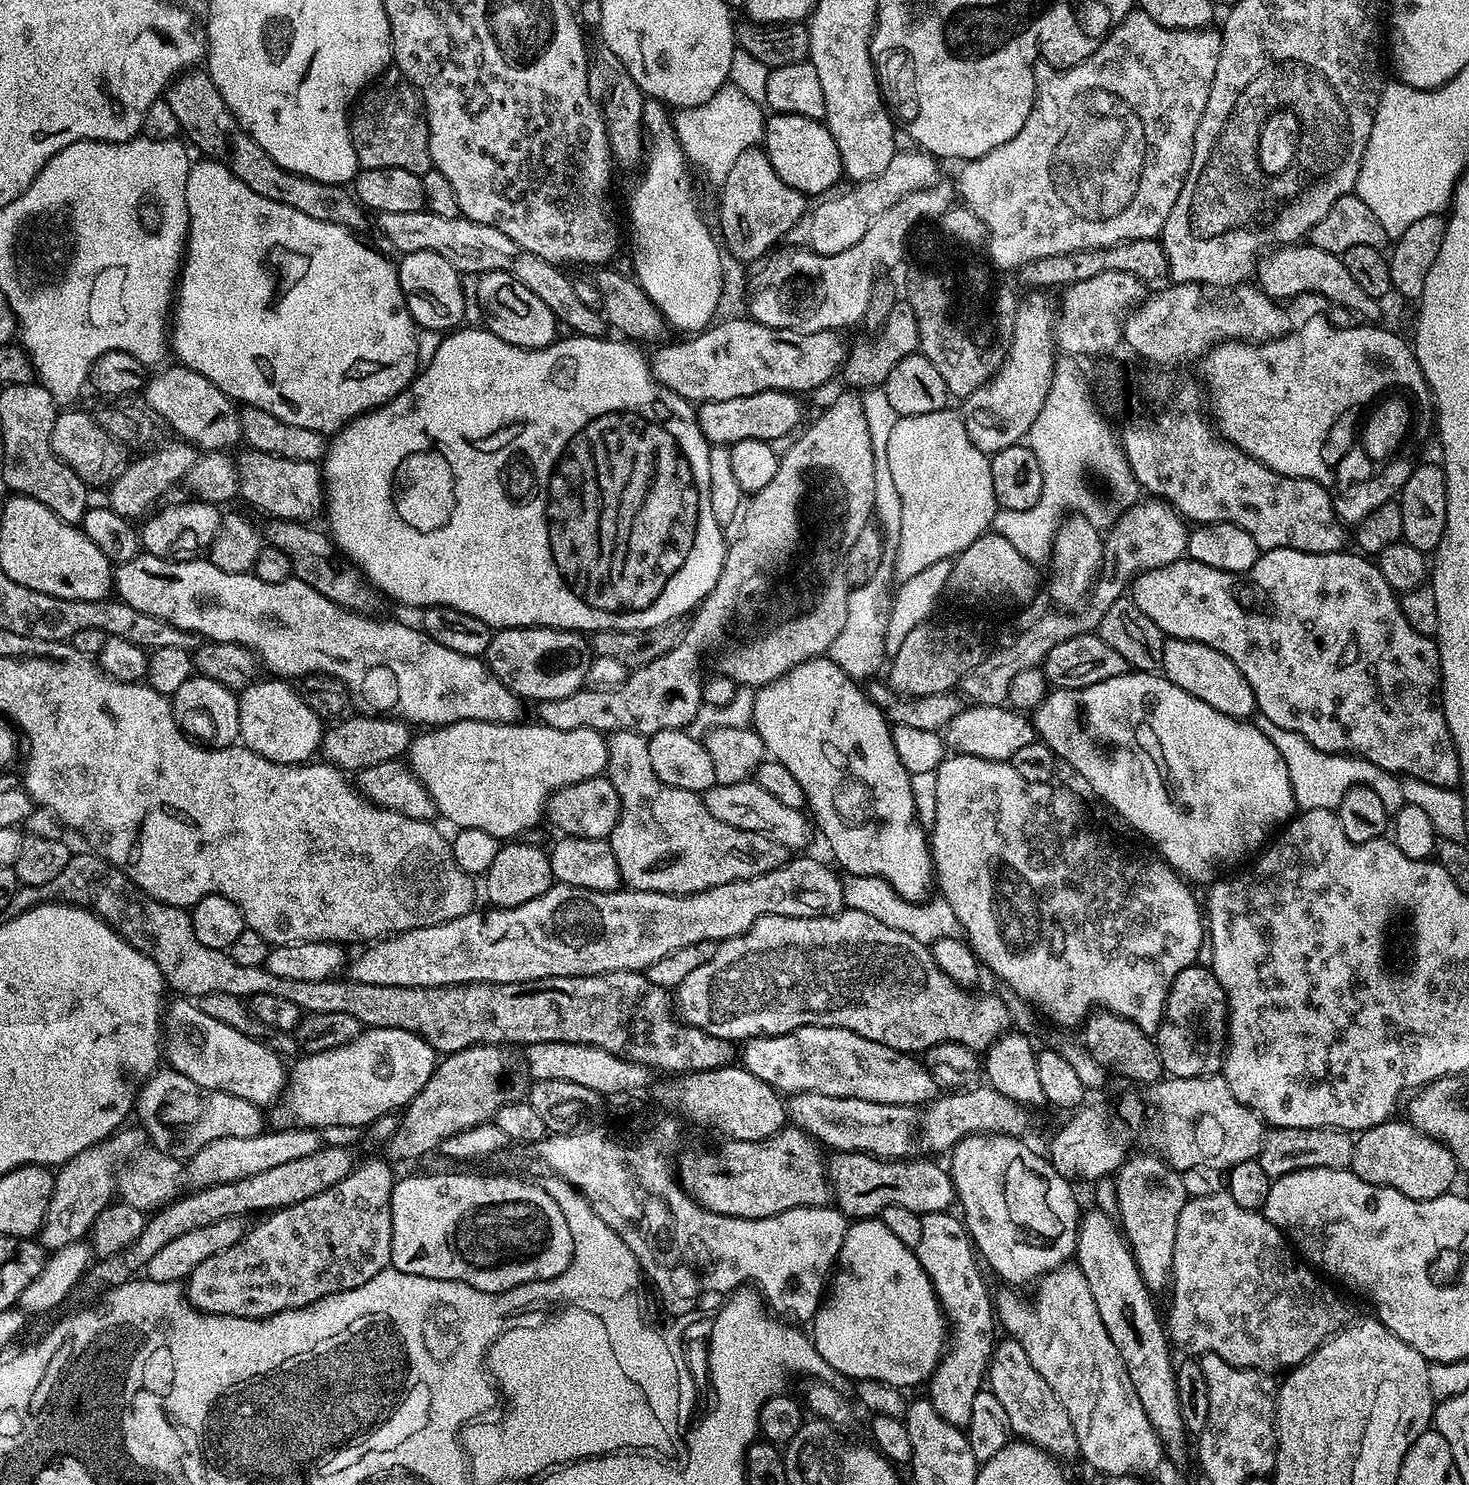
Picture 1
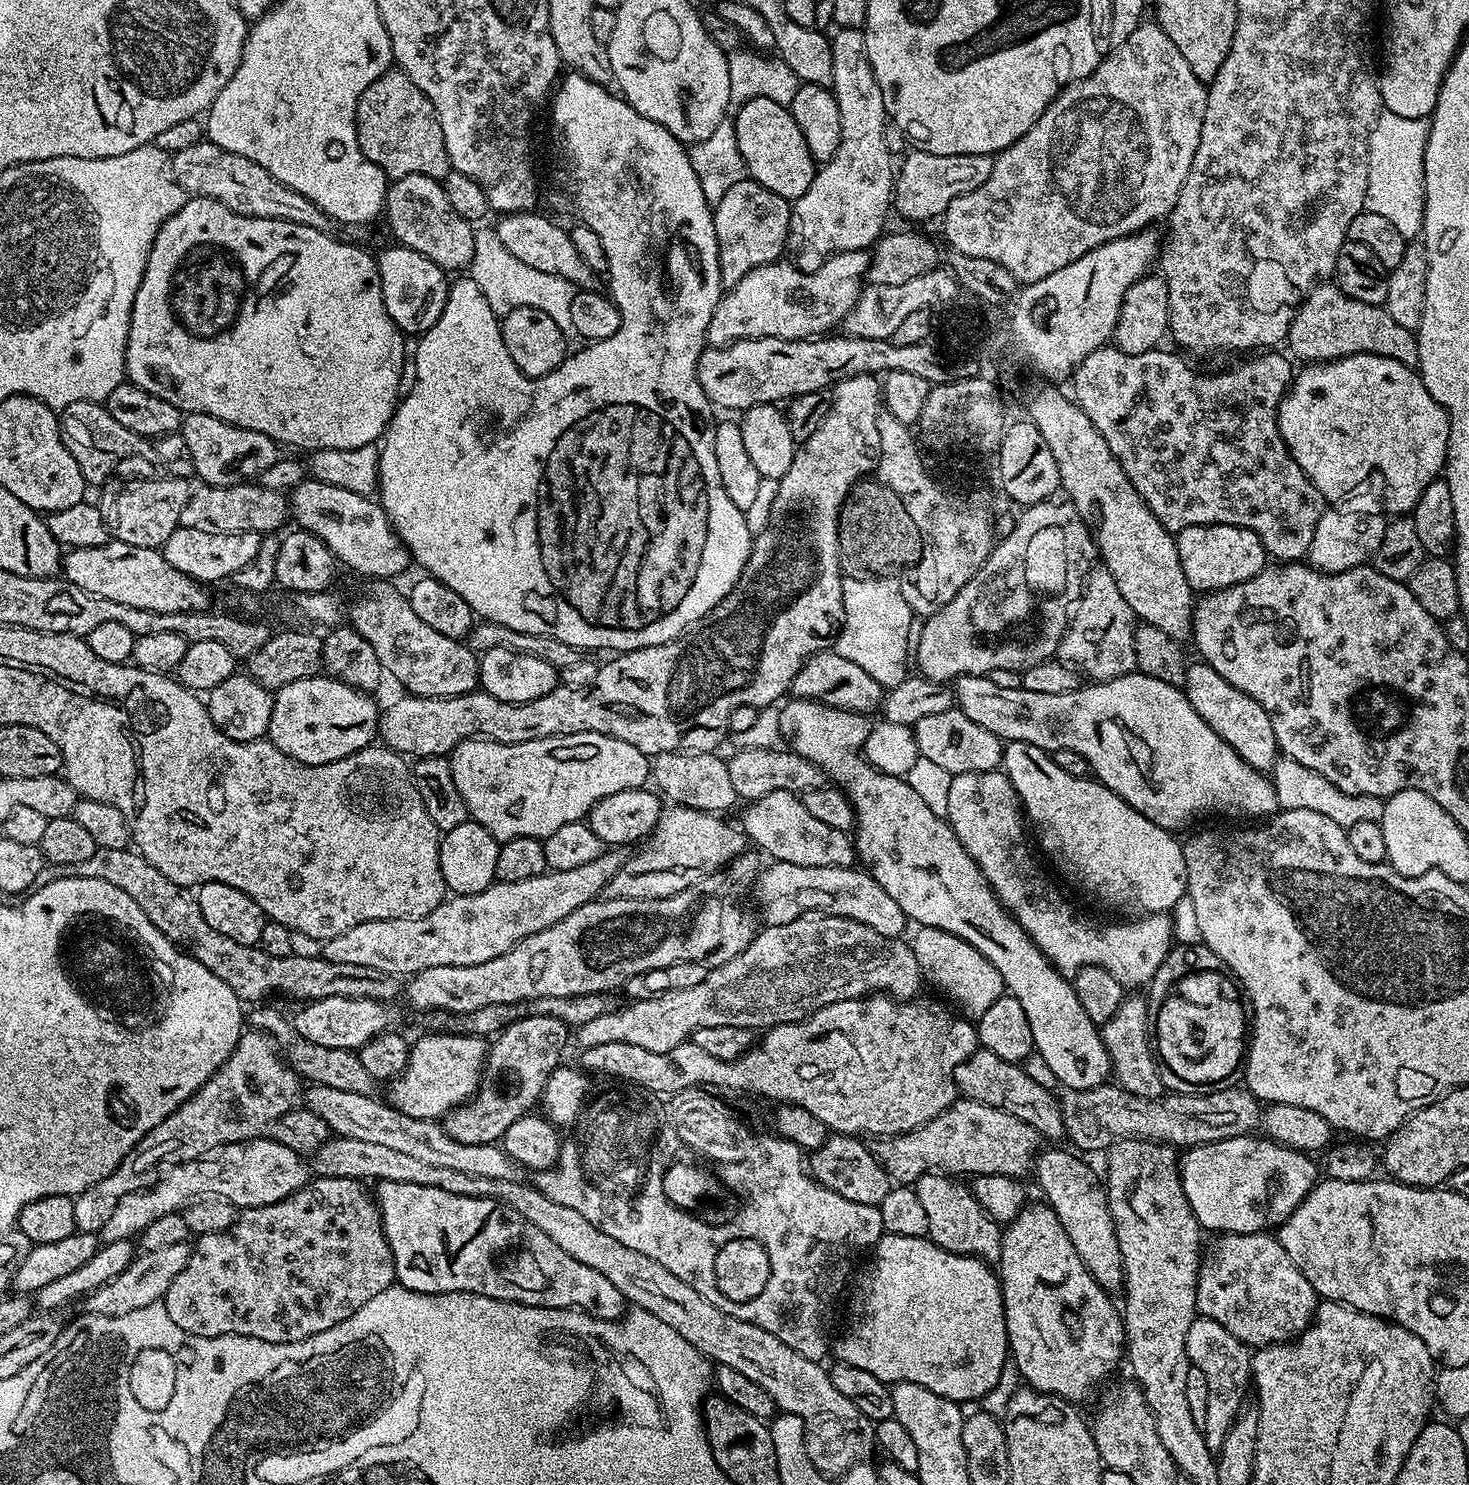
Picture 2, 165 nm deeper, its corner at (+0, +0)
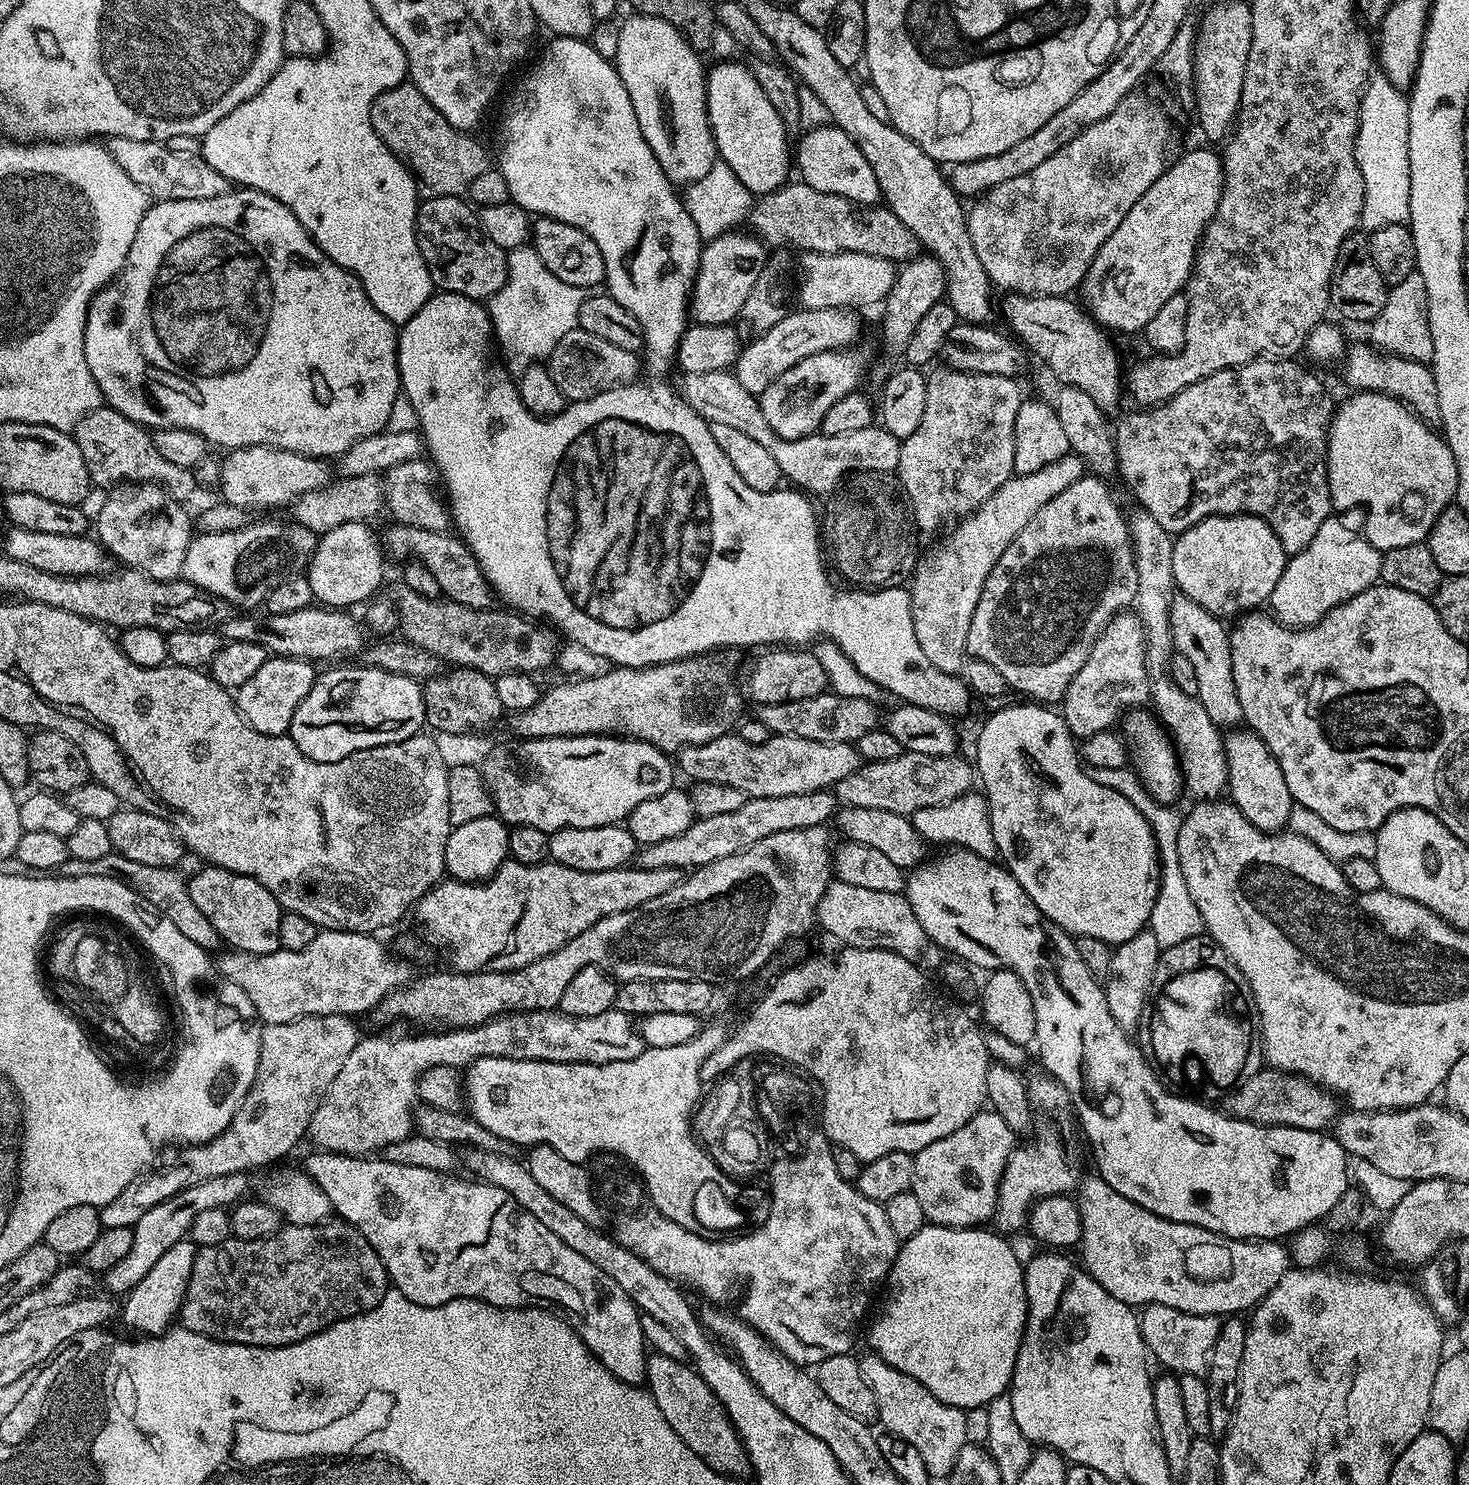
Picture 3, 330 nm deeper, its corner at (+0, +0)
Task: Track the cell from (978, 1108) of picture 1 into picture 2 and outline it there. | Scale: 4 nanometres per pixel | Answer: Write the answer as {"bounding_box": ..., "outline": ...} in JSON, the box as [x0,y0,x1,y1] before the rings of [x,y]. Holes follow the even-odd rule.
{"bounding_box":[1062,1082,1262,1152],"outline":[[[1105,1082],[1097,1088],[1086,1090],[1068,1090],[1062,1096],[1063,1123],[1062,1132],[1072,1139],[1071,1147],[1084,1152],[1100,1152],[1112,1147],[1118,1140],[1141,1138],[1170,1144],[1177,1149],[1184,1150],[1197,1144],[1209,1144],[1215,1140],[1225,1140],[1235,1136],[1247,1136],[1257,1131],[1262,1120],[1262,1104],[1256,1095],[1249,1092],[1247,1087],[1232,1088],[1233,1086],[1220,1086],[1215,1090],[1201,1090],[1198,1094],[1182,1094],[1173,1092],[1159,1098],[1143,1100],[1140,1096],[1131,1096],[1123,1088],[1112,1082]]]}

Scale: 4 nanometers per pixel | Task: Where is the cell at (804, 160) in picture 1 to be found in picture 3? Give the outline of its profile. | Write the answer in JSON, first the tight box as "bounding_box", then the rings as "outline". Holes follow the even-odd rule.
{"bounding_box":[706,63,790,197],"outline":[[[713,63],[706,72],[708,81],[708,121],[716,139],[719,159],[742,178],[742,186],[757,197],[782,187],[789,179],[790,133],[747,64]]]}

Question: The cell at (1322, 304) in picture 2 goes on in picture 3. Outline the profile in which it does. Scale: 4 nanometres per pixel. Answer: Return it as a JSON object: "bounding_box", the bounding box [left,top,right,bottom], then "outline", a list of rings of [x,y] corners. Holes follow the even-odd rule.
{"bounding_box":[1342,343,1439,422],"outline":[[[1371,343],[1356,344],[1347,349],[1342,357],[1344,364],[1344,380],[1349,389],[1362,392],[1381,392],[1400,400],[1425,422],[1439,421],[1438,382],[1434,382],[1431,367],[1417,360],[1389,356],[1372,347]]]}

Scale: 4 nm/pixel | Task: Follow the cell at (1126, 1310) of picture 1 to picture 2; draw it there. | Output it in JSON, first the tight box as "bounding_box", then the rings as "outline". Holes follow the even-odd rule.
{"bounding_box":[1034,1147,1124,1294],"outline":[[[1045,1147],[1037,1155],[1034,1165],[1034,1177],[1036,1176],[1037,1186],[1044,1191],[1043,1199],[1048,1207],[1054,1210],[1058,1222],[1062,1222],[1062,1230],[1066,1230],[1066,1238],[1070,1238],[1074,1250],[1078,1250],[1078,1258],[1082,1258],[1086,1270],[1095,1278],[1098,1286],[1102,1286],[1109,1294],[1119,1293],[1124,1287],[1124,1263],[1120,1243],[1116,1237],[1116,1223],[1112,1220],[1112,1211],[1108,1205],[1105,1185],[1102,1183],[1101,1177],[1100,1180],[1096,1177],[1095,1170],[1086,1161],[1079,1160],[1079,1158],[1084,1158],[1077,1155],[1075,1151],[1063,1152],[1060,1148],[1047,1148]]]}

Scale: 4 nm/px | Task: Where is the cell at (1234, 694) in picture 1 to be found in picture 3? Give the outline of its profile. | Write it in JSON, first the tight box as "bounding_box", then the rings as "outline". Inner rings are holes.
{"bounding_box":[1223,730,1294,832],"outline":[[[1240,730],[1229,731],[1232,733],[1229,735],[1227,733],[1223,737],[1224,753],[1226,754],[1226,762],[1228,763],[1228,786],[1226,792],[1230,797],[1231,803],[1240,809],[1241,814],[1247,820],[1254,822],[1254,826],[1258,826],[1258,830],[1262,830],[1263,832],[1278,832],[1287,829],[1294,801],[1290,794],[1290,786],[1286,786],[1286,778],[1282,778],[1282,766],[1278,766],[1274,754],[1270,754],[1266,742],[1262,742],[1262,738],[1257,736],[1255,732],[1251,730],[1243,730],[1244,732],[1236,731]]]}

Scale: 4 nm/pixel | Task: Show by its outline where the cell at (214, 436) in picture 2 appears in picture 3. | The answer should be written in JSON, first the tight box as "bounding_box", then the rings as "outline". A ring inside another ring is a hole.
{"bounding_box":[220,444,329,510],"outline":[[[251,444],[249,448],[234,448],[227,453],[220,468],[220,492],[223,503],[245,510],[280,508],[291,505],[302,494],[323,488],[329,483],[328,468],[323,459],[287,452],[284,448],[267,448]]]}

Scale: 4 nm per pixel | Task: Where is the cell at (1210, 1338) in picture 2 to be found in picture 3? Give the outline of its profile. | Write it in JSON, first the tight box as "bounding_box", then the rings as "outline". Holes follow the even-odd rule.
{"bounding_box":[1139,1304,1221,1376],"outline":[[[1161,1304],[1147,1305],[1139,1313],[1139,1317],[1144,1347],[1150,1353],[1151,1359],[1155,1363],[1157,1360],[1164,1367],[1161,1369],[1172,1374],[1189,1372],[1195,1376],[1204,1376],[1207,1373],[1214,1344],[1218,1342],[1221,1317],[1186,1314]]]}

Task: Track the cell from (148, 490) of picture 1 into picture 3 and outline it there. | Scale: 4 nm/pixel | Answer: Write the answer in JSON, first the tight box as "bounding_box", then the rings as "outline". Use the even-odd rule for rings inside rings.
{"bounding_box":[94,483,194,580],"outline":[[[150,483],[118,484],[107,493],[100,504],[100,513],[94,516],[95,539],[103,544],[109,557],[121,560],[124,568],[135,568],[152,580],[174,580],[180,576],[182,562],[186,562],[186,550],[194,535],[194,520],[188,517],[185,505],[174,499],[163,488]]]}

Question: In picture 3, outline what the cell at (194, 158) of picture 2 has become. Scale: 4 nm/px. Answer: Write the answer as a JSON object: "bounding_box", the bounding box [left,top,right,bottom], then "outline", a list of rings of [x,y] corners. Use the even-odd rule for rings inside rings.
{"bounding_box":[106,136,230,201],"outline":[[[121,136],[107,137],[106,147],[108,153],[114,158],[114,162],[118,162],[118,166],[122,166],[122,170],[126,170],[126,174],[130,174],[130,178],[134,178],[134,182],[138,182],[141,190],[148,193],[153,201],[218,198],[226,195],[230,190],[229,180],[222,174],[218,174],[218,170],[214,170],[214,166],[210,166],[210,162],[206,162],[203,155],[174,154],[174,150],[170,150],[167,143],[158,140],[122,138]]]}

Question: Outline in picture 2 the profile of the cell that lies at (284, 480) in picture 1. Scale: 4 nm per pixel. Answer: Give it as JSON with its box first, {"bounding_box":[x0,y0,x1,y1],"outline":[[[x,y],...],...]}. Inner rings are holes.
{"bounding_box":[290,478,410,581],"outline":[[[305,478],[291,489],[290,516],[293,521],[296,519],[297,529],[314,533],[332,551],[333,557],[343,567],[345,564],[350,571],[357,572],[358,575],[364,576],[363,578],[391,581],[396,578],[392,576],[402,575],[407,570],[408,564],[410,565],[407,546],[400,541],[400,535],[394,531],[392,523],[388,521],[388,515],[375,499],[354,494],[350,490],[342,490],[342,486],[330,486],[330,482]]]}

